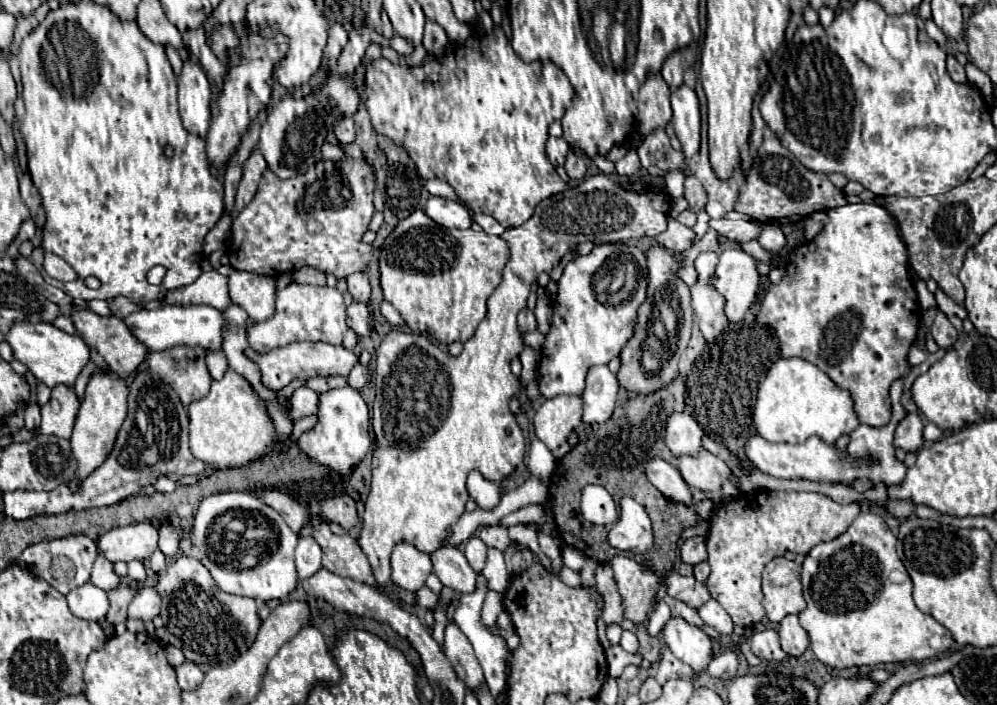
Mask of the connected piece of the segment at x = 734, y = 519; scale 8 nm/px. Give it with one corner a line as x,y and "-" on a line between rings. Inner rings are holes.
763,491
759,495
739,495
737,499
717,507
711,515
707,535
707,553
711,575
707,587
739,627
751,627
765,617
761,571
763,567
787,551
807,555
815,545
831,541
847,531
859,515
859,505
839,505
823,493
805,491

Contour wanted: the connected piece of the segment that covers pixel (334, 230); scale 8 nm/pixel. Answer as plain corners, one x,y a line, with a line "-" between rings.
345,157
341,161
335,161
335,165
327,165
323,175
319,177
313,169
287,181
275,177
275,173
265,169
253,201
233,221
233,249
227,251
231,267
269,277
277,277
285,271
297,271
305,265
311,265
323,273
333,273
339,279
357,271
365,271
371,259
371,245
363,245
361,237
375,213
374,192
375,173
365,159

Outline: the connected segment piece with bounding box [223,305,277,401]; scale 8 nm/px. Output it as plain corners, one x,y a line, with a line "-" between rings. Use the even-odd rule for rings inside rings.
231,305
223,313
225,313
225,319
227,319
223,351
227,355
229,367
233,371
237,371
239,375
243,375
251,383
251,387
255,389
259,399
263,399
263,401
273,399
277,395
277,391
271,391
261,383
259,367
253,361
249,361
243,353
247,349
247,321
249,321
247,313
239,305

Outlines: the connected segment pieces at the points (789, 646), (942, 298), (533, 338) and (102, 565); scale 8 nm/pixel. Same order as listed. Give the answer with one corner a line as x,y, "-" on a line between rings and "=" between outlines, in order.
787,615
781,623
779,623
779,637
781,637
781,647
787,655
799,657
803,655
803,651
809,645
809,637
807,631
799,625
797,615
=
940,288
935,292
935,299
937,307
950,318
954,315
962,320
968,318
968,312
964,306
955,303
949,296
947,296
=
535,329
535,331
531,331
531,333
525,333
523,341
525,341
525,345
529,345
529,347
533,347
533,349
541,349
543,343
545,343
545,335
=
97,553
97,559
95,559
93,571
91,571
91,583
105,591
111,591
121,583
119,575
113,569
113,563
107,561
107,557
103,557
103,553

